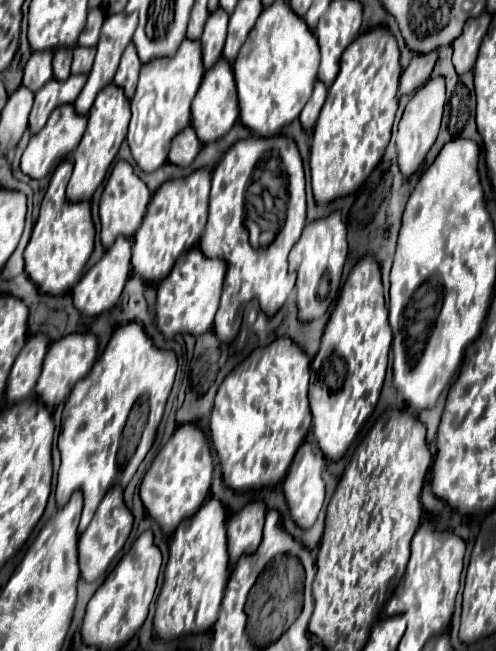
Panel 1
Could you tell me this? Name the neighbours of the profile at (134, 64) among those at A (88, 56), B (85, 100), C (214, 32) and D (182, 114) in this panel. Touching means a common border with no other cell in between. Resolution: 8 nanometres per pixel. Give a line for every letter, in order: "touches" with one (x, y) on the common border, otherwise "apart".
A: apart
B: touches (119, 62)
C: apart
D: touches (137, 82)

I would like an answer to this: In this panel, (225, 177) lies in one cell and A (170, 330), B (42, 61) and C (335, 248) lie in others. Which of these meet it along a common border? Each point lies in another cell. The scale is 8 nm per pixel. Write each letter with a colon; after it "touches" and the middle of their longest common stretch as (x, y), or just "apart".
A: touches (223, 280)
B: apart
C: touches (288, 256)

